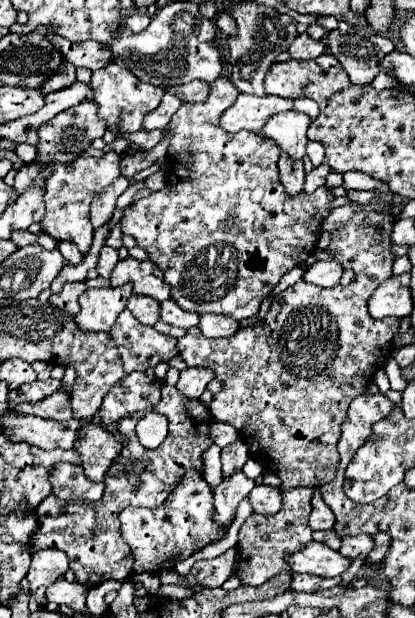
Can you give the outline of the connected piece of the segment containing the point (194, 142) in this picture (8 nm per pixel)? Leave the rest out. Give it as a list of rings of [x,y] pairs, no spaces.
[[[218,77],[214,83],[210,83],[210,95],[208,101],[204,103],[196,103],[196,105],[188,105],[184,103],[176,115],[172,117],[172,121],[162,129],[164,135],[170,135],[168,139],[168,159],[170,159],[170,169],[166,173],[166,187],[140,199],[134,201],[132,205],[128,205],[122,213],[120,219],[120,229],[122,233],[128,233],[136,239],[136,245],[140,249],[144,249],[150,257],[150,261],[156,261],[156,265],[164,271],[164,279],[166,283],[172,287],[172,299],[184,309],[184,311],[194,311],[194,313],[222,313],[222,315],[230,315],[236,317],[238,321],[244,321],[248,317],[258,315],[260,311],[260,303],[264,301],[264,297],[268,297],[272,293],[272,289],[278,285],[280,277],[284,273],[288,273],[292,267],[302,265],[312,253],[314,253],[314,245],[316,239],[320,235],[320,223],[324,221],[324,217],[328,215],[328,203],[332,201],[330,195],[330,187],[320,187],[314,193],[307,194],[304,191],[298,195],[288,197],[288,193],[284,191],[284,187],[280,185],[280,177],[278,177],[278,157],[280,157],[280,149],[276,149],[276,143],[264,139],[258,133],[250,133],[250,131],[238,131],[238,133],[228,133],[220,127],[219,114],[234,104],[236,97],[240,95],[240,91],[232,85],[230,79],[226,77]]]

